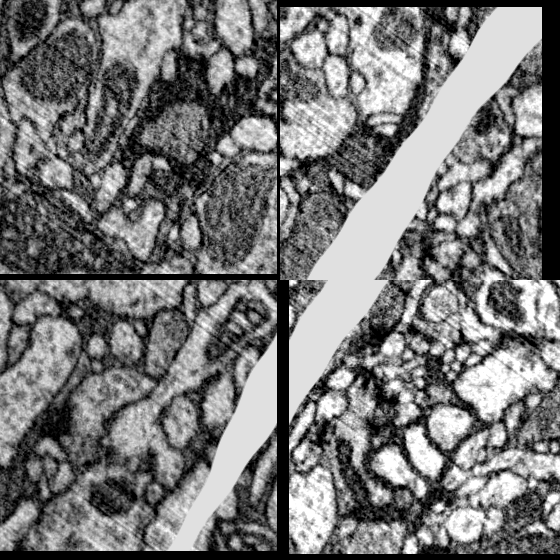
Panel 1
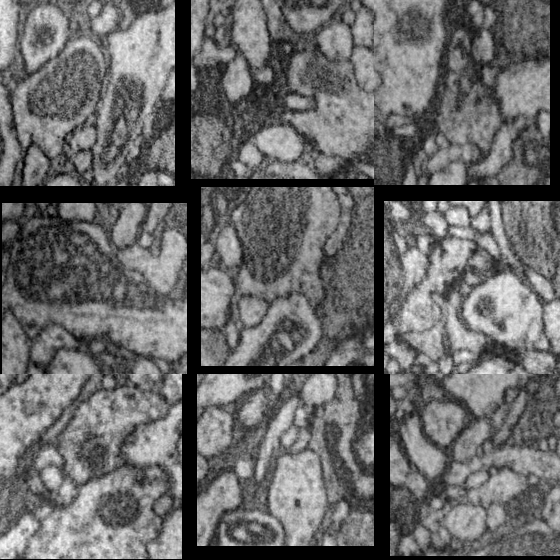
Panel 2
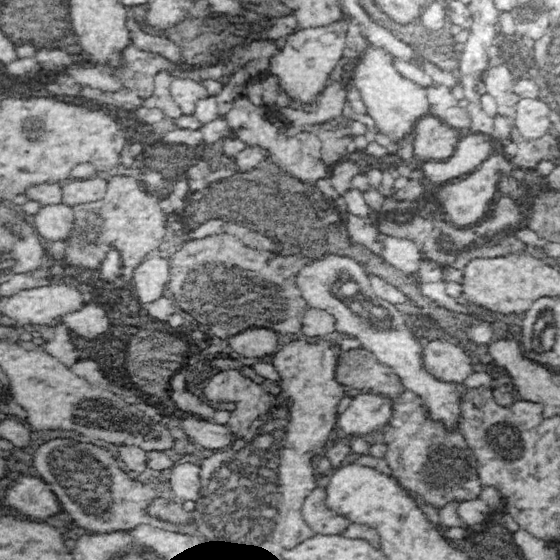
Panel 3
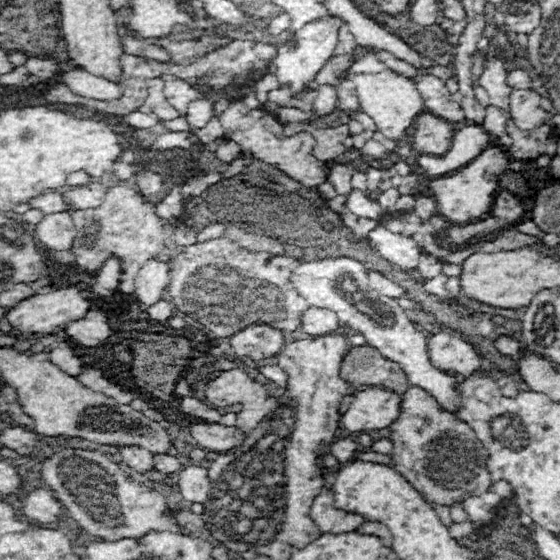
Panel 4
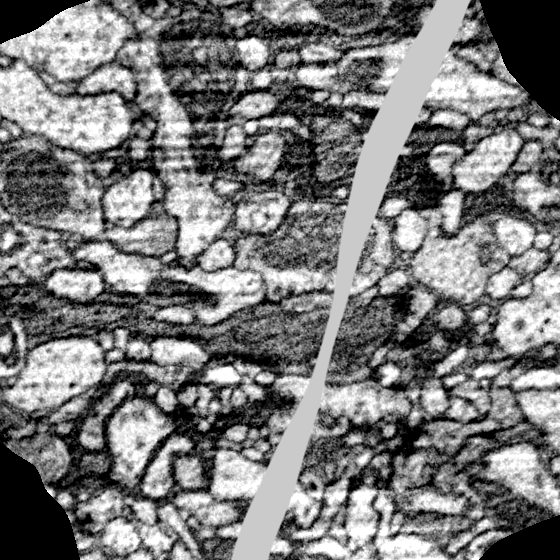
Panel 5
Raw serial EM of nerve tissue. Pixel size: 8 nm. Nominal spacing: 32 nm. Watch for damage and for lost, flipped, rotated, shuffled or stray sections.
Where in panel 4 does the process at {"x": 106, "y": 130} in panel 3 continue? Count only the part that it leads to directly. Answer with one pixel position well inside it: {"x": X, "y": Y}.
{"x": 33, "y": 148}

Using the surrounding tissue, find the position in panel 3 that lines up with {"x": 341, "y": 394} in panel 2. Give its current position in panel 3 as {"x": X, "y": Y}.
{"x": 410, "y": 233}

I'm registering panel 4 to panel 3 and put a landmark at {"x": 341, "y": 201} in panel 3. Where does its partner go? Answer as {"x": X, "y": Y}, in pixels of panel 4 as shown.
{"x": 338, "y": 199}

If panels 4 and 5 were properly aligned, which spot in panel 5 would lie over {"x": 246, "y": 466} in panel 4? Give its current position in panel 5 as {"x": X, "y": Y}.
{"x": 217, "y": 91}

